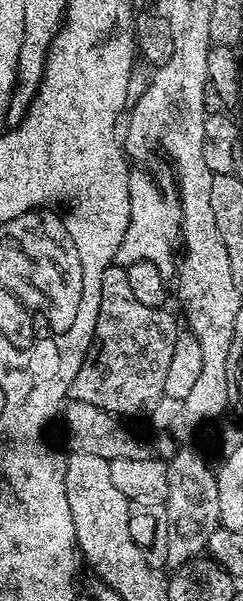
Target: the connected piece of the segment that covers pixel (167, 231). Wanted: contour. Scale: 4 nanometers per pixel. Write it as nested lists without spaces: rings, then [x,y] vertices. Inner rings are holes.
[[[146,172],[130,173],[130,221],[128,230],[114,255],[114,264],[125,266],[136,262],[152,262],[164,274],[176,264],[176,249],[180,244],[182,230],[182,205],[177,191],[165,192]]]

